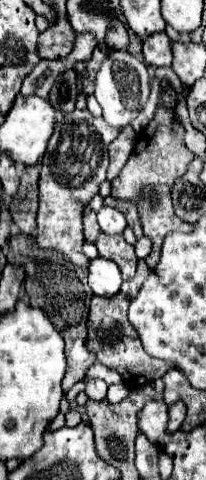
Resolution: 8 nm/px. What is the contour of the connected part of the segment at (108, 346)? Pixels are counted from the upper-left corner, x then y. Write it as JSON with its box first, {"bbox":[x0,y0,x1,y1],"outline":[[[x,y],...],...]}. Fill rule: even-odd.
{"bbox":[89,259,177,385],"outline":[[[141,259],[137,265],[137,275],[131,281],[125,281],[121,291],[115,297],[93,297],[91,299],[91,311],[89,311],[89,349],[97,355],[97,361],[105,363],[109,369],[115,369],[123,381],[127,383],[141,383],[147,385],[153,379],[159,379],[169,371],[169,367],[177,367],[175,363],[165,363],[163,359],[153,359],[151,355],[145,353],[137,331],[127,319],[127,309],[129,301],[139,293],[139,287],[143,281],[149,277],[149,267]]]}

